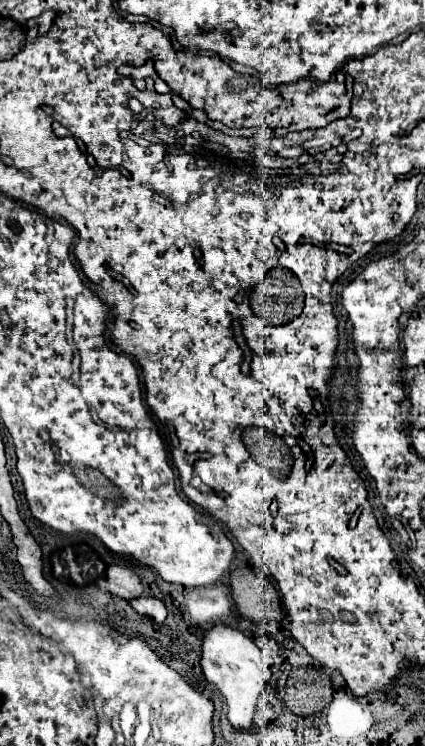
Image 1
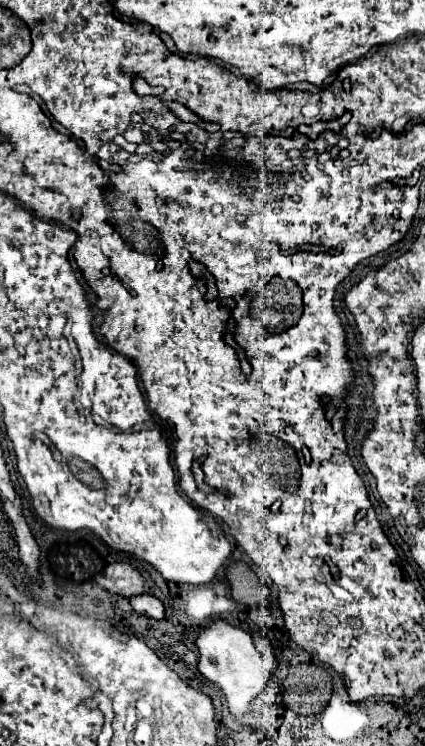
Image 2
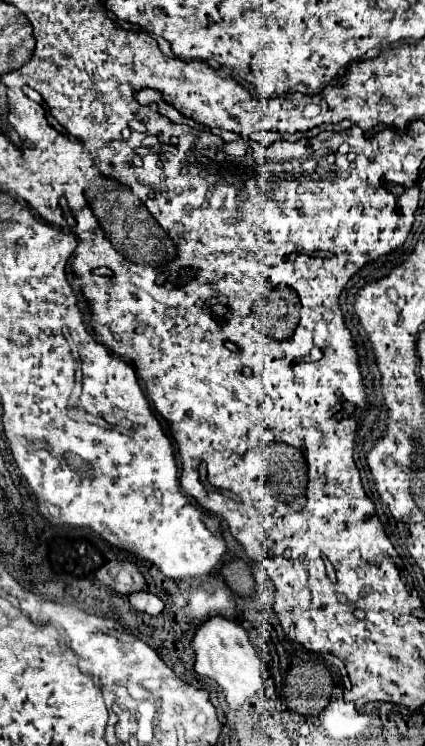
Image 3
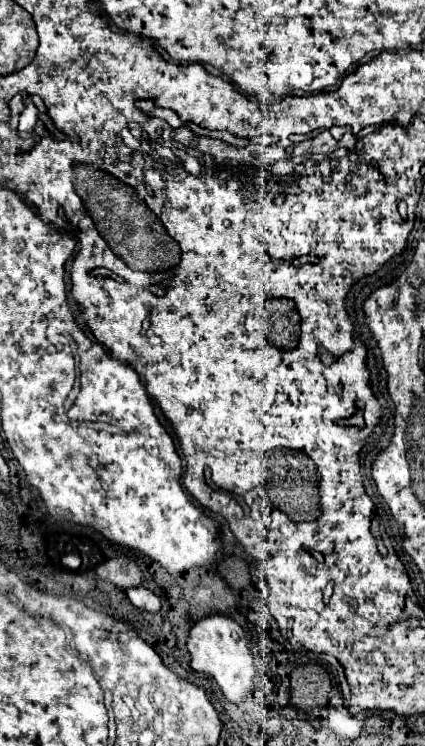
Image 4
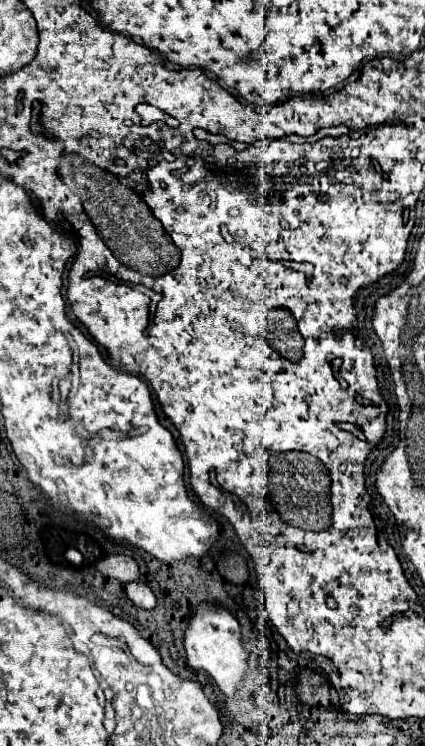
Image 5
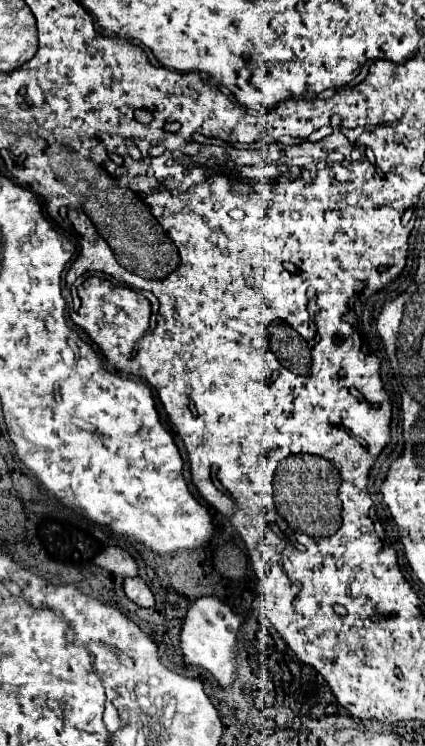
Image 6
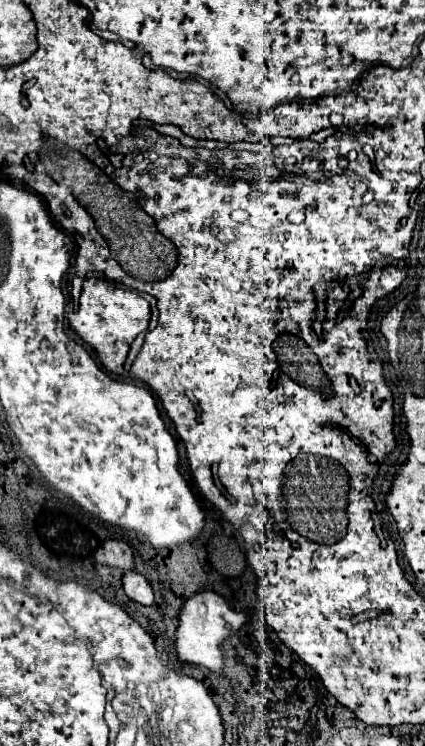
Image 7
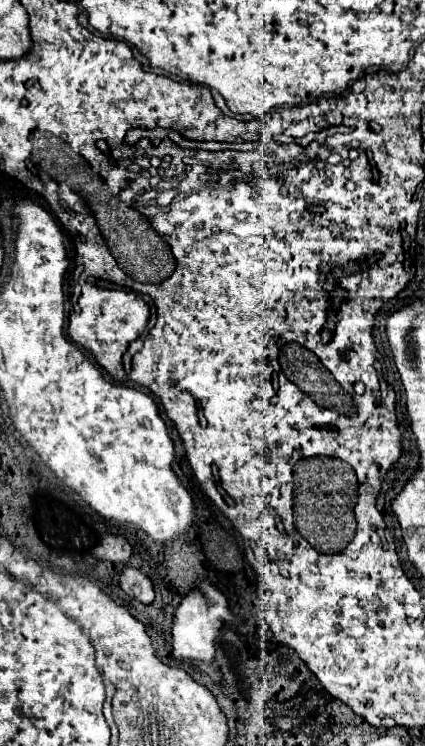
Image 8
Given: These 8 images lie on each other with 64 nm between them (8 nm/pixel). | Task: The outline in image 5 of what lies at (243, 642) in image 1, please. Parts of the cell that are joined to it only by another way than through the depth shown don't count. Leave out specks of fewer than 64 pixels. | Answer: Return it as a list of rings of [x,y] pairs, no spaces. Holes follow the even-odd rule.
[[[202,604],[196,614],[192,616],[186,636],[184,636],[184,648],[188,656],[188,664],[196,670],[206,670],[218,684],[218,688],[232,698],[236,690],[242,686],[244,676],[248,674],[248,654],[242,646],[242,634],[238,620],[224,608],[214,604]]]

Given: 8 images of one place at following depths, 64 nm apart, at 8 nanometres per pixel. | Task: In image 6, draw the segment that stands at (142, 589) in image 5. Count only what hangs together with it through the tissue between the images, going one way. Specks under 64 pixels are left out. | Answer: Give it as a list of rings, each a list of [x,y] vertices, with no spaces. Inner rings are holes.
[[[142,578],[124,580],[124,592],[132,602],[136,602],[142,608],[152,608],[154,606],[154,596],[152,596],[150,588],[146,586],[146,582]]]

